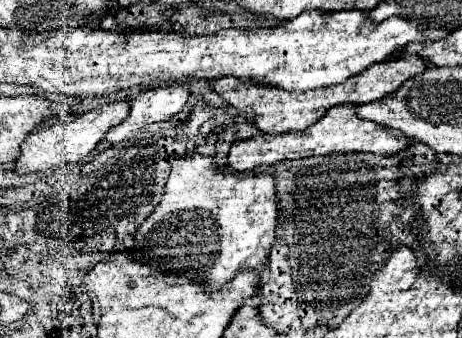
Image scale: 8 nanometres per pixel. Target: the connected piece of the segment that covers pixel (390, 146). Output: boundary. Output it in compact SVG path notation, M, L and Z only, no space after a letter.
M343 103L333 109L329 109L315 125L307 127L305 131L291 131L283 135L255 135L245 141L235 141L231 145L231 151L227 155L227 167L245 173L253 171L259 165L275 165L283 159L303 159L311 155L327 155L327 153L351 153L351 151L369 151L375 155L393 155L405 145L411 145L413 141L403 137L403 133L387 129L383 125L377 125L373 121L363 121L355 115L353 103Z

